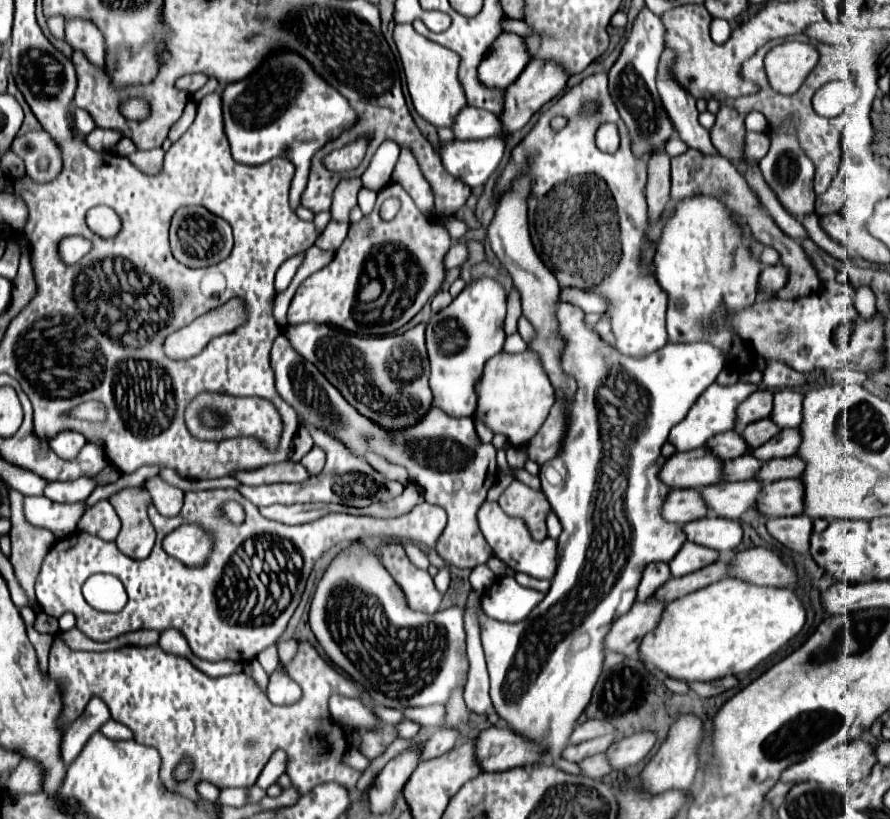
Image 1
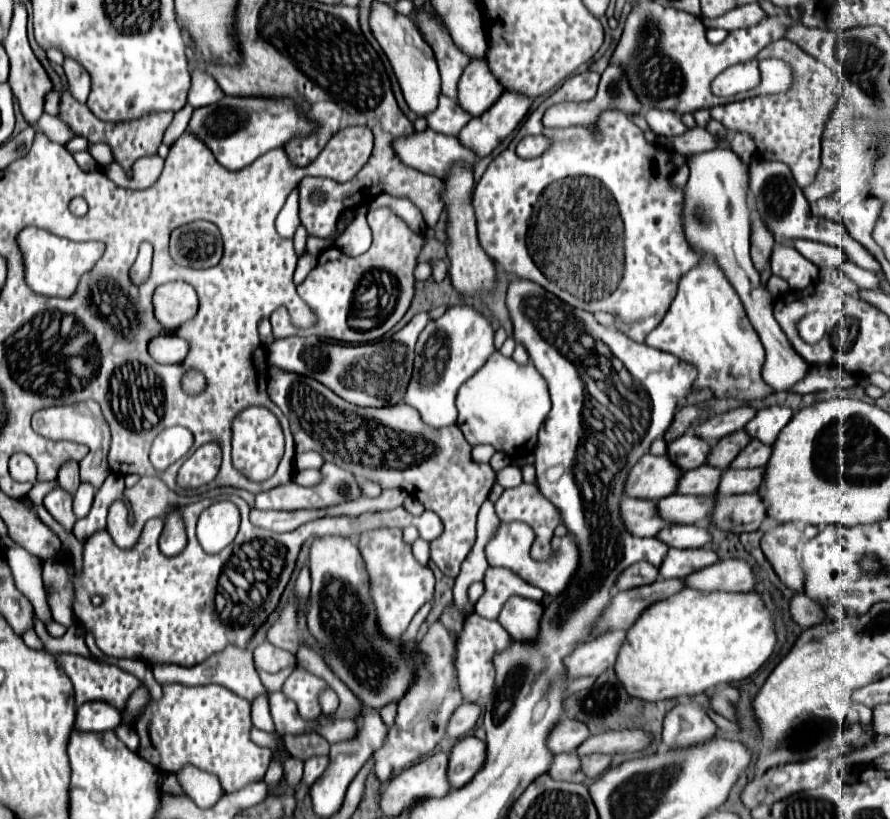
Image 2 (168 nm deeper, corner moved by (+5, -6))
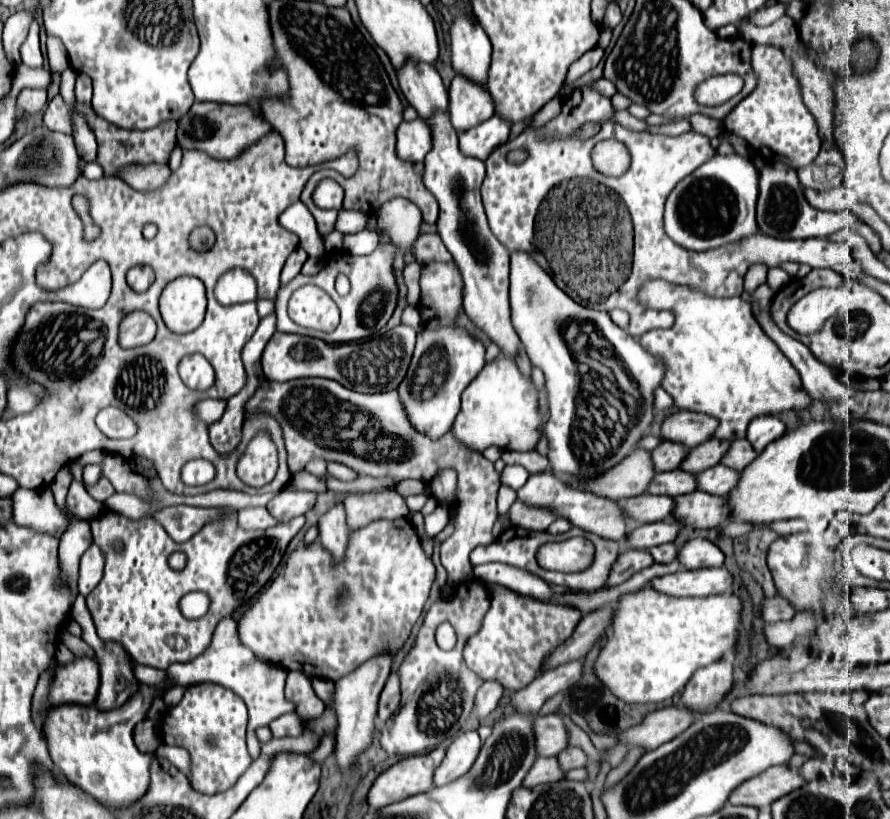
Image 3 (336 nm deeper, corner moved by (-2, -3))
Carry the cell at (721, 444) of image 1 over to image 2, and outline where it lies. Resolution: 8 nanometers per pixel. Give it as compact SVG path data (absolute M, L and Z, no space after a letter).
M685 433L683 437L679 437L671 445L667 445L667 455L675 465L689 471L689 469L707 465L709 449L713 449L713 445L709 441L703 441L695 433Z

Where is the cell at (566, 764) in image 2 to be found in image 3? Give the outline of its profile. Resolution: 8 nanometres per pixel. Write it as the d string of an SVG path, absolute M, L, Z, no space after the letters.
M536 758L536 764L532 764L532 770L528 770L528 778L524 778L526 788L534 788L538 784L556 782L564 776L564 772L558 766L556 758Z

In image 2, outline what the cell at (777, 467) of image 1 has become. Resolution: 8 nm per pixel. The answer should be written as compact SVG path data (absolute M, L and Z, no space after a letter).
M727 469L721 477L717 489L719 495L737 495L737 493L757 493L765 481L765 469Z

